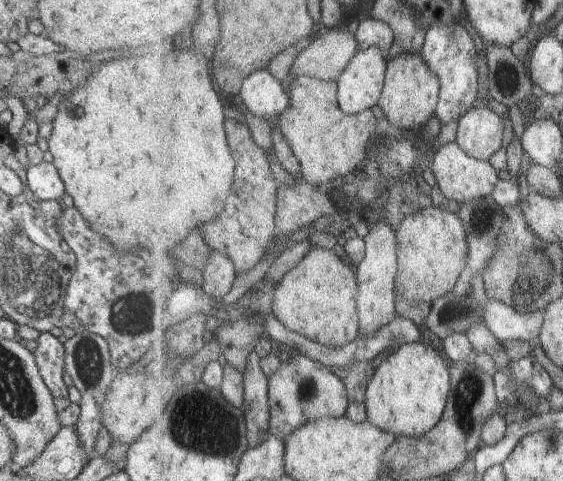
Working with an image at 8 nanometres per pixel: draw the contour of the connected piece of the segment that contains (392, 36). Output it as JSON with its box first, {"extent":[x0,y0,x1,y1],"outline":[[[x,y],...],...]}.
{"extent":[357,16,397,53],"outline":[[[373,16],[360,24],[357,35],[360,50],[379,45],[386,53],[394,47],[397,38],[397,33],[392,25]]]}

